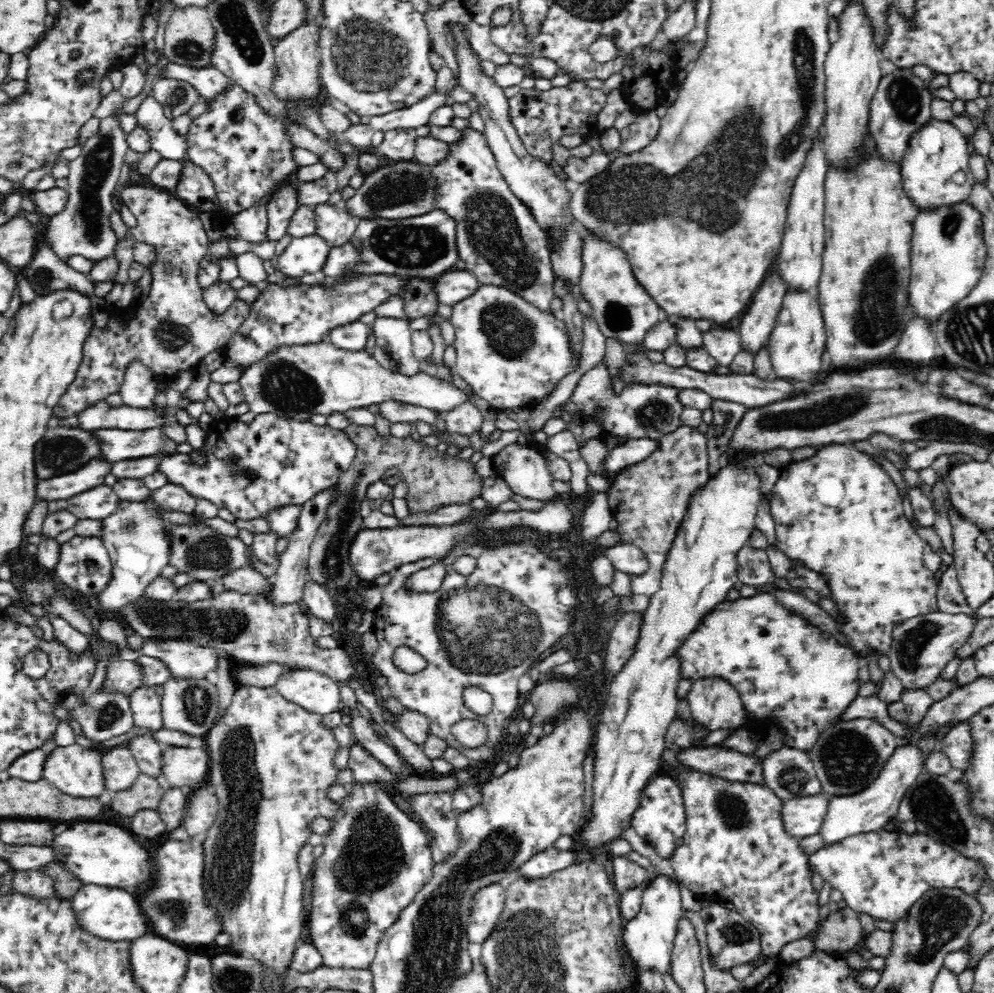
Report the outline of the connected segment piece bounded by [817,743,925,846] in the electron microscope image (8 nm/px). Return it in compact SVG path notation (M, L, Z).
M900 746L880 771L878 778L858 794L829 796L817 836L824 846L830 846L858 834L868 834L883 830L884 826L897 815L900 803L906 791L914 784L920 772L925 771L925 762L919 750L912 746Z

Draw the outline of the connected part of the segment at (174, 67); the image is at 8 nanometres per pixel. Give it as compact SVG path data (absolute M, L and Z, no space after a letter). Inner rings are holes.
M169 62L166 66L161 66L156 72L156 79L172 78L190 83L200 94L207 99L212 98L230 83L229 78L219 69L212 66L195 68L184 64Z

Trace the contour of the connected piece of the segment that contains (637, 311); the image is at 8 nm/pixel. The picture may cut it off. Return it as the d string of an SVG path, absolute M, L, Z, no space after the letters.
M580 228L581 249L579 257L582 270L577 278L579 296L592 308L592 318L606 337L619 338L628 344L638 344L646 331L656 324L669 320L657 302L636 279L628 253L612 239L596 235L592 229Z

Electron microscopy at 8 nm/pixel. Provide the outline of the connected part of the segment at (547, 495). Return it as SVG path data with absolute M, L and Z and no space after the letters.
M518 442L505 446L493 456L496 473L508 484L512 493L523 498L546 501L558 494L553 490L555 479L545 459L546 453L536 445L520 445Z

